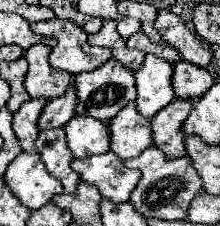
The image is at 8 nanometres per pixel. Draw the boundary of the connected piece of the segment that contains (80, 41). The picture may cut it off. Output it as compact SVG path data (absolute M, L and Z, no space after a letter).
M51 19L31 23L31 31L41 37L55 37L57 45L51 53L51 65L61 71L69 71L71 75L83 71L95 71L107 59L111 59L111 51L107 47L93 47L87 43L87 33L65 19Z

